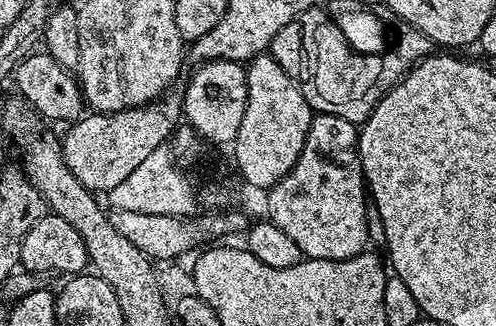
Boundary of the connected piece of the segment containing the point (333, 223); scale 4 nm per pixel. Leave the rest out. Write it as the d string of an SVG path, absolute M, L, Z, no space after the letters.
M331 113L314 116L308 127L308 139L296 159L294 169L270 186L266 197L265 216L280 231L284 231L300 247L303 258L339 261L354 257L367 248L365 207L368 190L362 176L362 164L358 158L358 130L348 119L340 119Z

